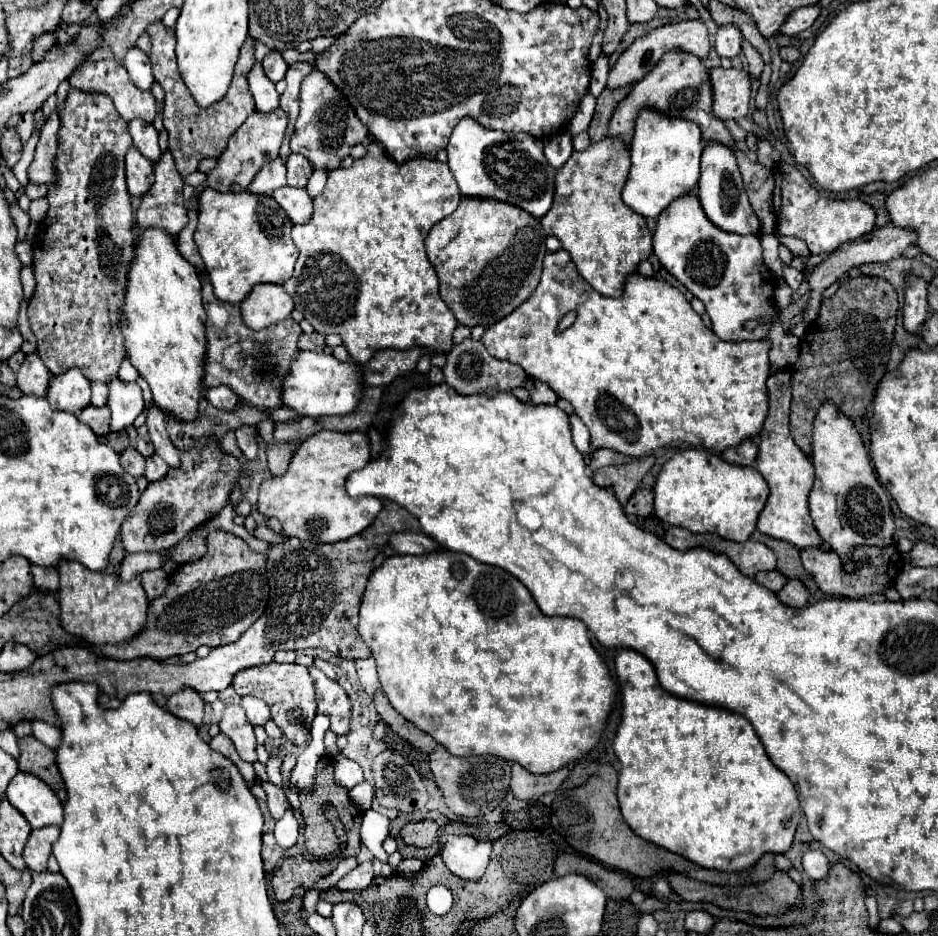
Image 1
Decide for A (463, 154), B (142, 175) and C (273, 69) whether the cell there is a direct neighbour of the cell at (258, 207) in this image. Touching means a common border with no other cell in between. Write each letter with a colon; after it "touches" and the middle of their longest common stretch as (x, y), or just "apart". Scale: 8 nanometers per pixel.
A: apart
B: apart
C: apart

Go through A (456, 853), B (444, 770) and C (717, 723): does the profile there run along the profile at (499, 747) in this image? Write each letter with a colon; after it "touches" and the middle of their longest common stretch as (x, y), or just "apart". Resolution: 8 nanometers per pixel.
A: apart
B: touches (473, 755)
C: touches (617, 690)

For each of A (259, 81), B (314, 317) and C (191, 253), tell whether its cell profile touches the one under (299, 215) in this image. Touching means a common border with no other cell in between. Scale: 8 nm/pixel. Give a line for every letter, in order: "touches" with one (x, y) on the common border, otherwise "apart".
A: apart
B: touches (310, 215)
C: apart

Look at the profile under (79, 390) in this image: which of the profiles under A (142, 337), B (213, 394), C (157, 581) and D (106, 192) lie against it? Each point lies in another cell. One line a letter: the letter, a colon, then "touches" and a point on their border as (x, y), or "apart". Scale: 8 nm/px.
A: apart
B: apart
C: apart
D: touches (75, 367)

